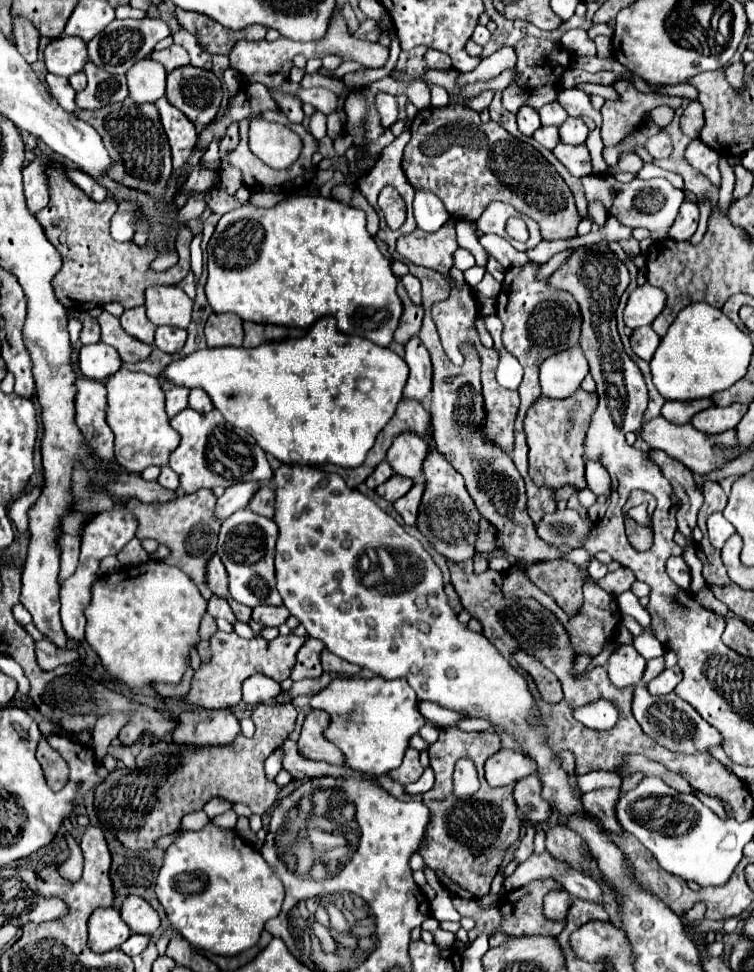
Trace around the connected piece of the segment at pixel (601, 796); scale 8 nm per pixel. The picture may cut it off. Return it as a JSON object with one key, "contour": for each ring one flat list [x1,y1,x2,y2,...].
{"contour":[[602,787,602,789,594,789,590,793,584,793,582,805,588,813,596,815,608,831,622,831,616,821,616,813,614,813,614,805,616,805,618,797,620,797,620,789]]}

